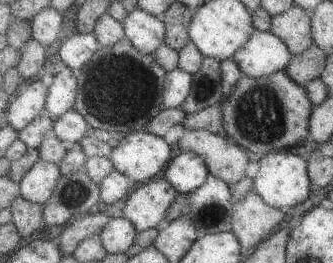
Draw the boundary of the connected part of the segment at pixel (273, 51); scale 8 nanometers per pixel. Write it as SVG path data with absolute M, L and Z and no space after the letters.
M254 29L231 58L242 75L257 78L283 70L290 56L288 48L273 33Z

